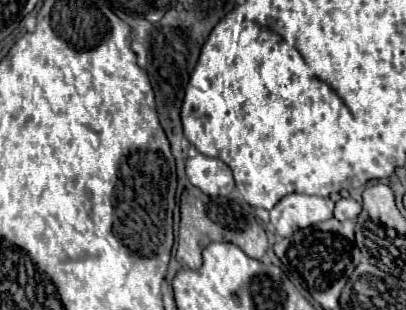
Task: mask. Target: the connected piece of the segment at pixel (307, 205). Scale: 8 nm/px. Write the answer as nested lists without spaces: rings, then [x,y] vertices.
[[[287,194],[271,210],[271,224],[275,234],[287,238],[297,230],[325,222],[333,216],[331,198],[309,194]]]

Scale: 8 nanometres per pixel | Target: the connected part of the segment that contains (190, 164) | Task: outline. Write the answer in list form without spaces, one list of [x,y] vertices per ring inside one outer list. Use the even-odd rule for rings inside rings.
[[[203,154],[187,160],[187,178],[193,186],[203,190],[203,194],[211,196],[227,196],[235,186],[229,166],[219,158]]]

